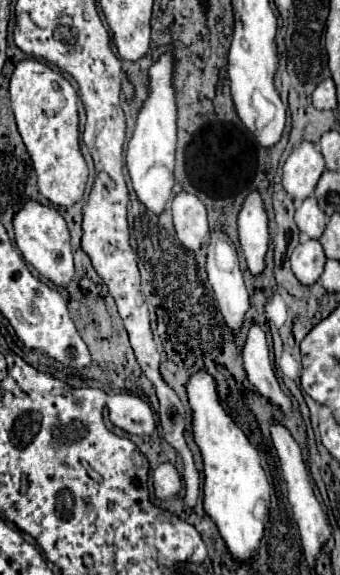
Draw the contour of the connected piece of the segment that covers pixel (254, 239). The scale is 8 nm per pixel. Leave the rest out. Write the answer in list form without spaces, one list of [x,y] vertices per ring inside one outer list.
[[[251,191],[237,217],[239,243],[245,253],[249,271],[259,275],[265,267],[265,253],[269,247],[269,217],[259,191]]]

